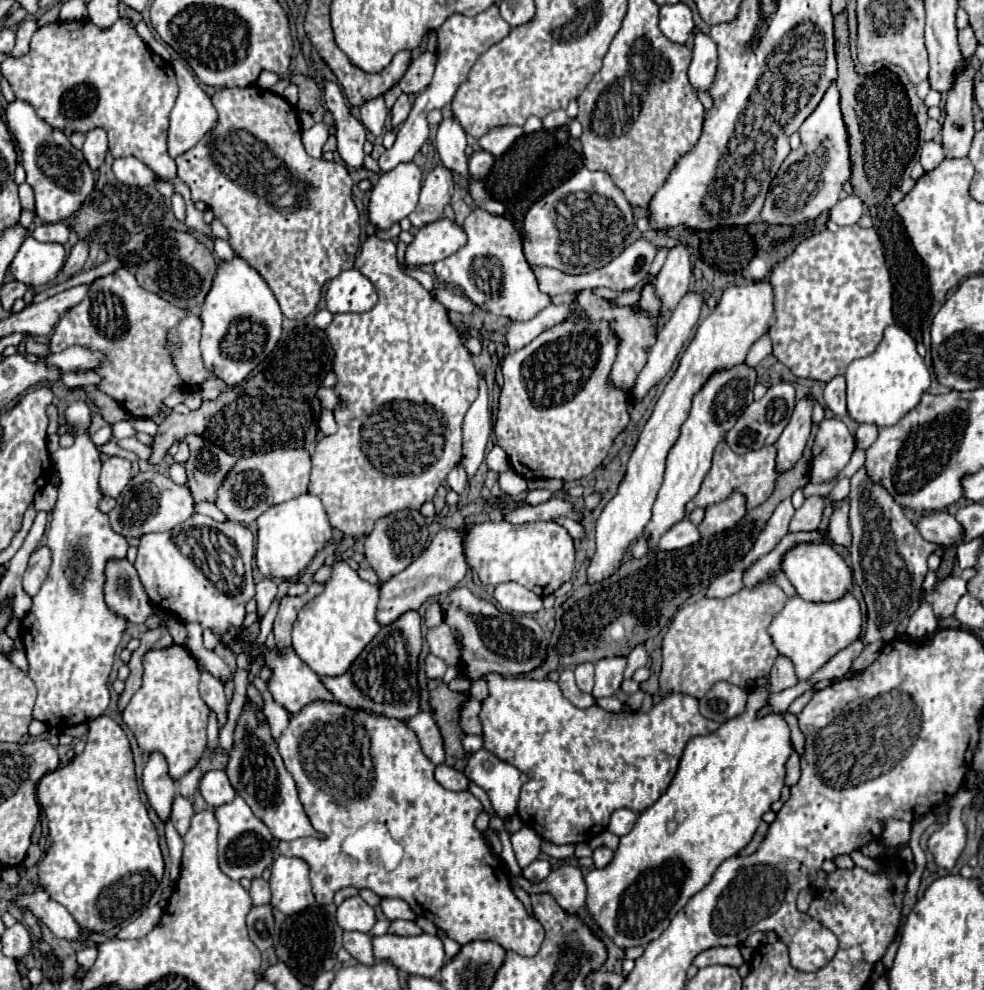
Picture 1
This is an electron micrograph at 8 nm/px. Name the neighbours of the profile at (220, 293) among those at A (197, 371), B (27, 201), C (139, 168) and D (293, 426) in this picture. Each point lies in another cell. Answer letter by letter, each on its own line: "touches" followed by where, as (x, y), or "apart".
A: touches (199, 346)
B: apart
C: apart
D: touches (277, 342)

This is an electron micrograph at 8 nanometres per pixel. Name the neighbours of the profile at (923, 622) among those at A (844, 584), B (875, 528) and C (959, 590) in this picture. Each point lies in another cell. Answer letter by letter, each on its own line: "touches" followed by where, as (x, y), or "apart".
A: apart
B: touches (912, 611)
C: touches (933, 608)

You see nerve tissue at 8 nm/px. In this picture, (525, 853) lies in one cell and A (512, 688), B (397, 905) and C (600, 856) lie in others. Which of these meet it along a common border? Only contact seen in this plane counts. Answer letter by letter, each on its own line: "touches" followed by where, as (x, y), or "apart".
A: touches (534, 830)
B: apart
C: apart

